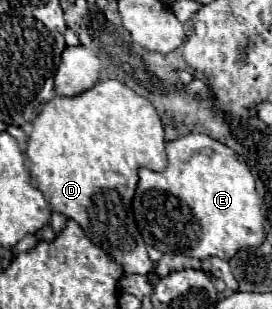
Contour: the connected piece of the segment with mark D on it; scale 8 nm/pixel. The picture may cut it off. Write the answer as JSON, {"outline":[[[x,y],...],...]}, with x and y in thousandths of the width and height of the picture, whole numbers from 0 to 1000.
{"outline":[[[368,262],[279,314],[199,314],[125,385],[96,502],[110,515],[110,573],[125,599],[206,689],[279,715],[316,767],[375,799],[463,883],[544,890],[566,871],[529,773],[515,767],[493,709],[471,702],[507,592],[507,547],[544,540],[559,553],[603,553],[618,534],[603,495],[603,411],[544,320],[500,307],[441,262]]]}

